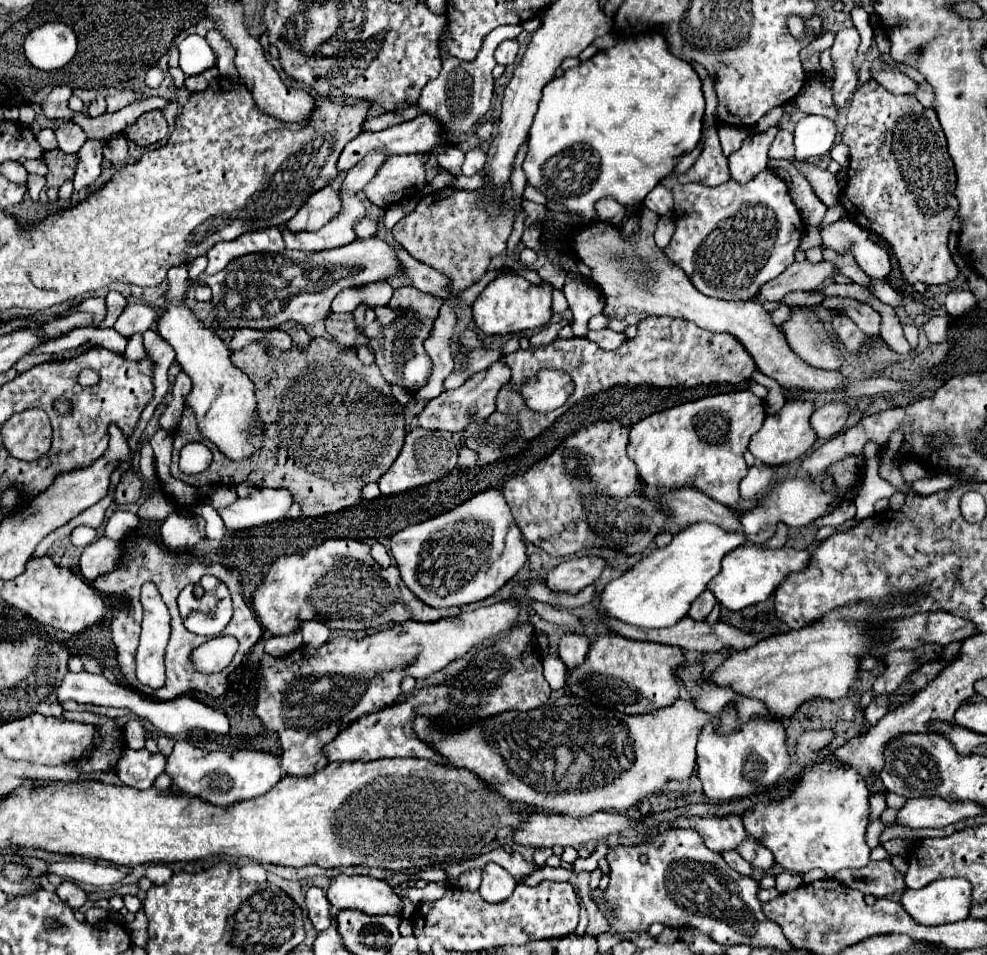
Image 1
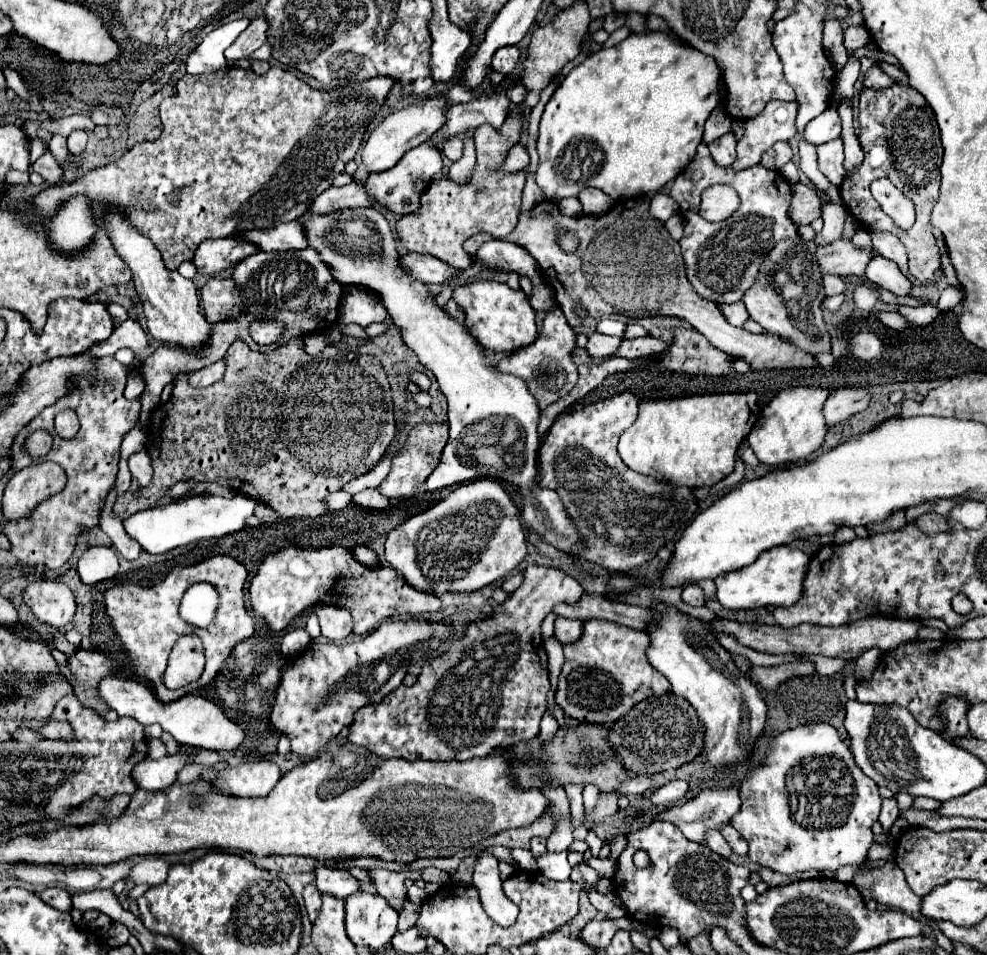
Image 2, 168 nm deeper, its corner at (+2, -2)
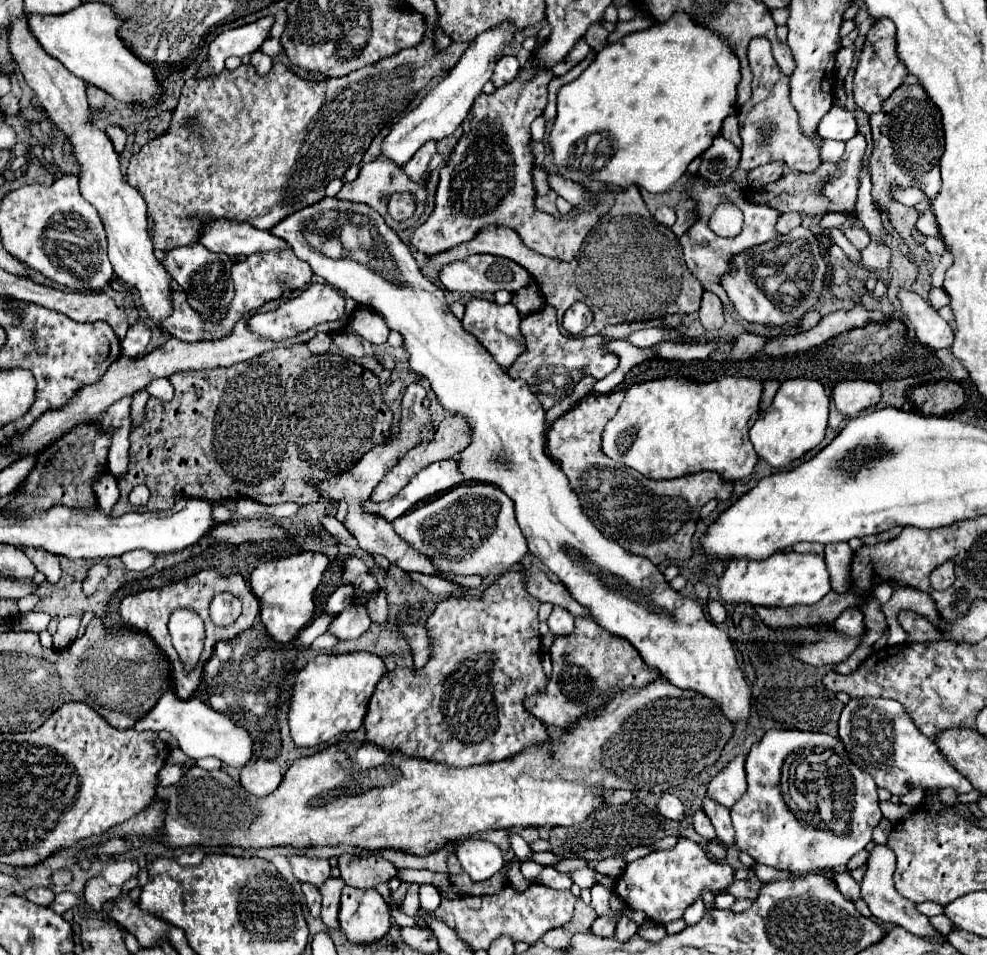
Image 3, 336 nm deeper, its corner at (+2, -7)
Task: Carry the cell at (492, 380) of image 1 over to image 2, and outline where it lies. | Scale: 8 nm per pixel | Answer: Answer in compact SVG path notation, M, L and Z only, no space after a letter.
M551 307L543 317L539 337L533 341L533 345L515 351L509 357L503 357L497 363L497 369L501 373L511 373L511 375L525 379L525 383L529 385L529 391L535 395L539 407L545 409L547 405L565 397L573 389L577 375L579 375L577 365L571 359L575 349L577 349L577 333L567 325L561 309Z

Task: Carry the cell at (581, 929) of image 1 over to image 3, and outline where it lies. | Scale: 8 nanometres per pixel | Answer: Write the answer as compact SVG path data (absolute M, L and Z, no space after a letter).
M513 834L513 836L509 838L509 842L511 842L511 848L513 848L515 856L517 856L521 862L525 862L525 860L533 860L533 850L531 850L531 846L525 844L523 838L521 838L519 834Z

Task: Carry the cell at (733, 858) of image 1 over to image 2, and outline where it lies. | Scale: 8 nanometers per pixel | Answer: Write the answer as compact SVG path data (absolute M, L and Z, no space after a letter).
M709 831L709 833L705 833L705 845L709 847L709 849L713 849L717 855L721 855L721 857L731 857L733 855L733 851L729 849L729 845L727 845L727 841L719 835L719 831Z

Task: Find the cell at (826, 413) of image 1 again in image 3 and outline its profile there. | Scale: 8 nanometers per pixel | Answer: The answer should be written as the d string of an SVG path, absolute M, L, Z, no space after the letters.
M847 380L833 388L833 404L843 416L855 418L863 410L875 406L881 400L881 390L873 382Z

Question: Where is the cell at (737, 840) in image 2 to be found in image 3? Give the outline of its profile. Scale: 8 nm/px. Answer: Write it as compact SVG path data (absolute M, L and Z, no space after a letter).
M705 798L703 800L703 812L709 816L715 832L717 832L717 838L721 840L723 846L727 848L733 848L735 846L735 834L733 834L733 826L731 826L731 818L729 818L729 810L719 804L715 804L713 800Z

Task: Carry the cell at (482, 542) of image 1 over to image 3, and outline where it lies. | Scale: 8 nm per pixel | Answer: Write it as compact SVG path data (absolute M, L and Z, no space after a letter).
M491 484L455 486L443 496L399 516L393 528L409 546L421 550L437 566L435 574L439 576L501 576L527 554L527 542L517 526L513 502Z

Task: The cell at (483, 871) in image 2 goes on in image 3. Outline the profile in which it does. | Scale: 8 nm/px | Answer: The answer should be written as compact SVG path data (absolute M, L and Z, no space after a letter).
M465 840L461 846L457 846L457 858L463 866L463 870L475 880L485 882L497 872L503 870L505 858L499 846L483 840Z

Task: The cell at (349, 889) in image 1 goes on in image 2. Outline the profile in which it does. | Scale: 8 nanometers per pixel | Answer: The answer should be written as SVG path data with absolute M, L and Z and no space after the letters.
M317 865L315 867L315 883L321 893L333 893L333 897L345 899L349 893L359 891L359 883L345 869L333 865Z

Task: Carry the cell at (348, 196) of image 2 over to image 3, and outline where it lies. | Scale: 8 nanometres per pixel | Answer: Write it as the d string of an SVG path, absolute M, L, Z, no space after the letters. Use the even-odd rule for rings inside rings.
M377 156L373 162L365 164L365 166L361 168L359 176L357 176L353 182L345 182L343 188L341 188L339 194L337 194L337 198L341 198L341 200L361 202L361 204L371 206L373 210L377 210L377 212L385 218L385 222L387 222L393 230L409 228L409 226L421 216L421 212L423 212L423 208L425 208L425 196L427 196L425 188L417 188L415 182L411 182L411 180L403 174L403 168L401 168L401 166L395 166L391 160L387 160L387 158L383 158L383 156ZM393 192L409 192L409 194L413 194L413 198L415 198L417 204L419 204L417 210L415 210L415 214L413 214L409 220L405 220L405 222L397 222L397 220L393 220L391 214L387 212L387 202L389 202L389 196L391 196Z

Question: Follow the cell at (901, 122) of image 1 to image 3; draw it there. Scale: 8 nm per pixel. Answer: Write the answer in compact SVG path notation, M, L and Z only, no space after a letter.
M899 86L881 106L881 112L871 114L871 132L873 132L873 152L869 158L869 170L873 180L873 202L879 210L883 210L895 228L895 232L901 234L903 242L909 248L909 258L913 262L927 262L929 252L923 244L917 244L915 234L919 232L915 228L915 222L919 218L917 210L903 206L893 200L893 188L919 188L927 194L929 200L933 200L939 194L941 178L939 178L939 158L943 154L943 126L941 126L941 114L937 106L929 100L925 90L915 86Z

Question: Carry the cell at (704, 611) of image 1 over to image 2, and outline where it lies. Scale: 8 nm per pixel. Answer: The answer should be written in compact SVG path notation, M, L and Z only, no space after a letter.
M685 585L681 599L683 599L683 603L693 605L693 607L705 605L705 595L703 595L703 589L699 585Z

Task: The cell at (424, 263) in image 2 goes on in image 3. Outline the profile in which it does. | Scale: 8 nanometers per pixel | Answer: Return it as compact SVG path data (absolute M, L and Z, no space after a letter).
M475 254L451 264L445 264L439 274L437 274L439 282L447 288L447 290L457 290L457 292L497 292L497 290L509 290L509 292L517 292L525 286L531 286L531 274L519 266L513 260L507 258L497 258L497 256L489 256L489 254Z

